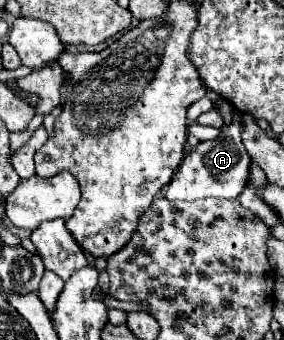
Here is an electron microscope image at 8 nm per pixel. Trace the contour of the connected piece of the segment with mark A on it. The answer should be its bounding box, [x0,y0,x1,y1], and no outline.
[162,112,250,200]

